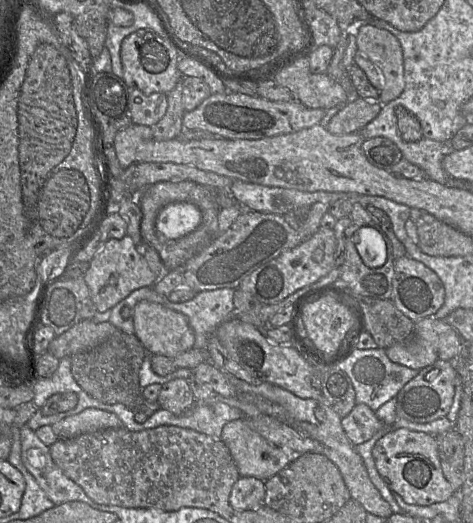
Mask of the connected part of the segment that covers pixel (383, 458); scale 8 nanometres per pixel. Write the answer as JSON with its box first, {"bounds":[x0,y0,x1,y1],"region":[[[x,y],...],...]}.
{"bounds":[372,429,457,506],"region":[[[389,429],[374,445],[372,455],[375,466],[386,482],[388,488],[398,493],[408,504],[428,506],[434,503],[446,501],[457,494],[451,484],[445,478],[436,436],[409,429]]]}

